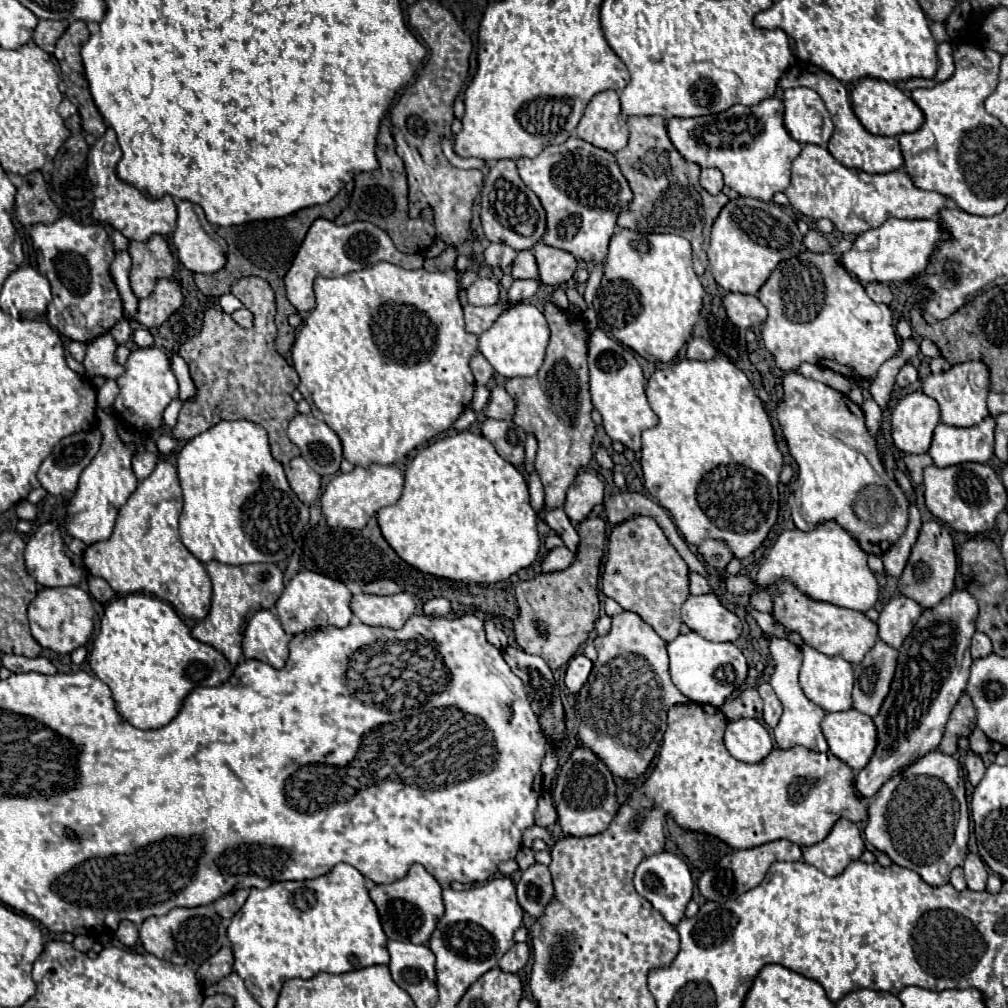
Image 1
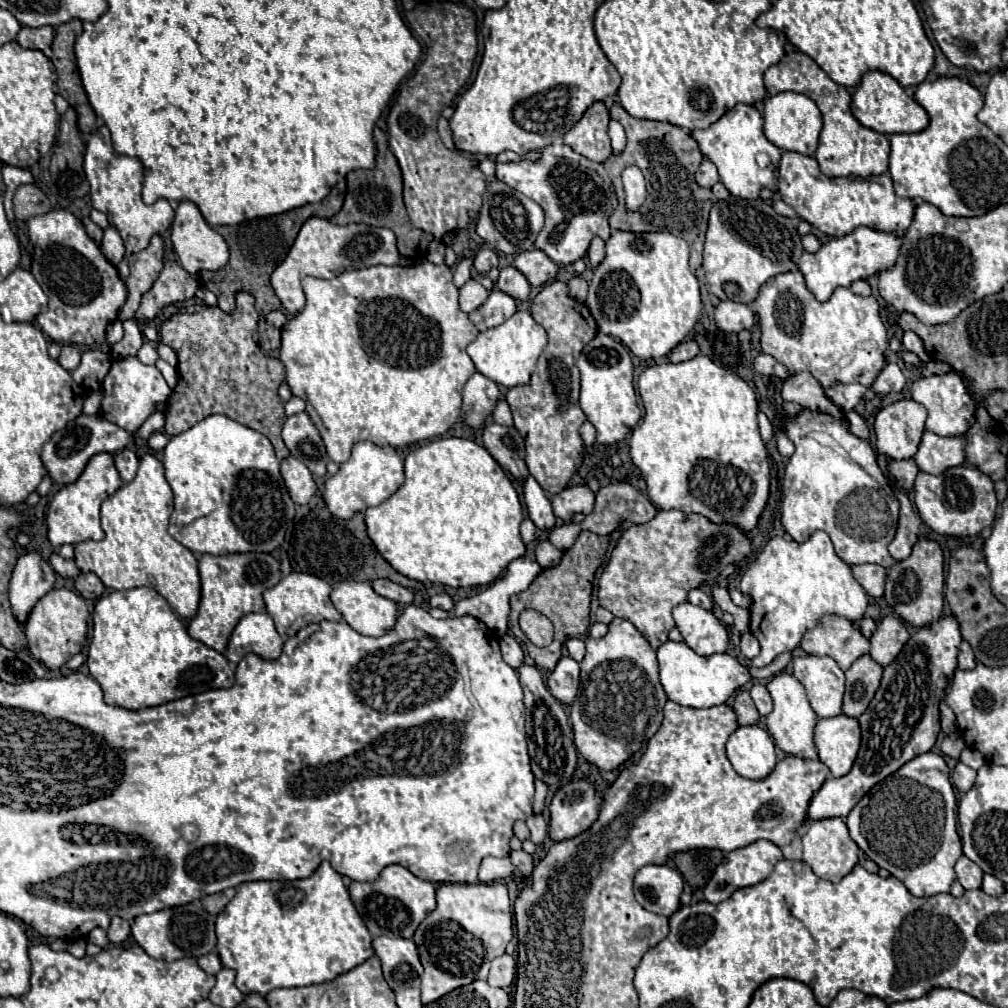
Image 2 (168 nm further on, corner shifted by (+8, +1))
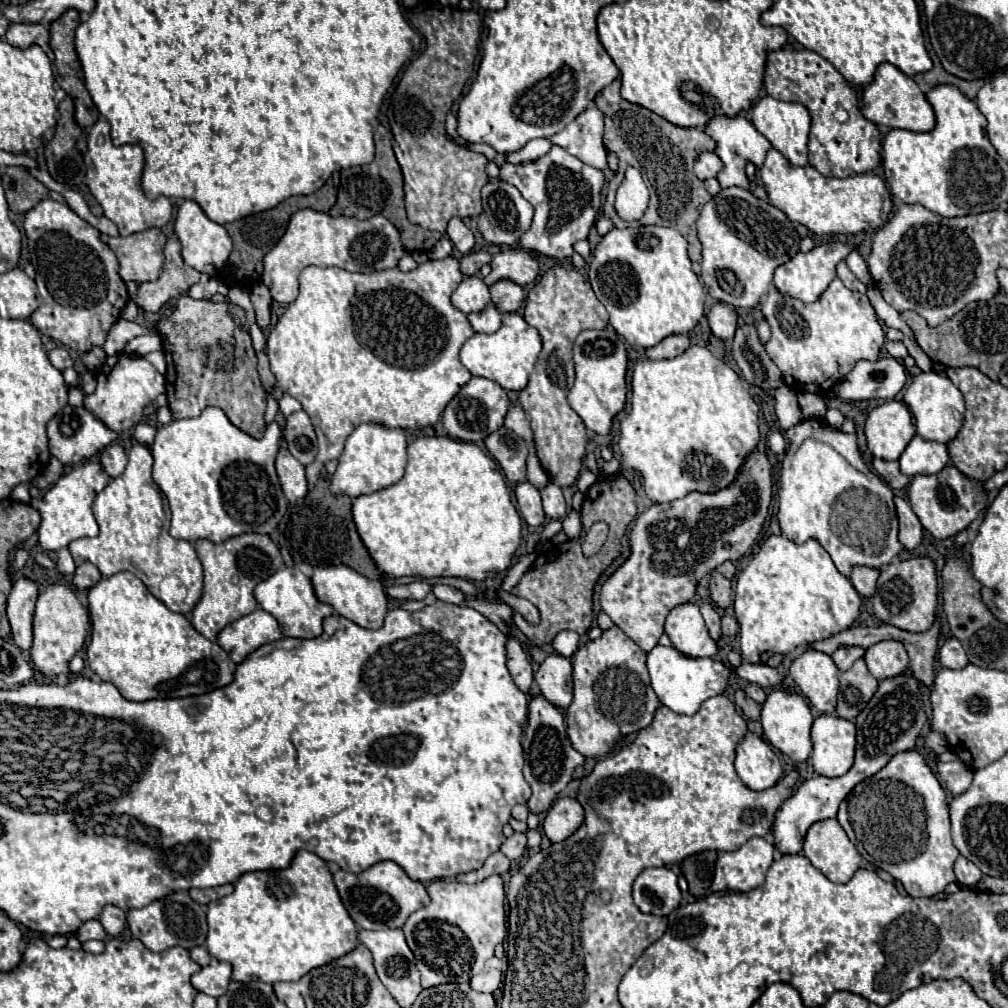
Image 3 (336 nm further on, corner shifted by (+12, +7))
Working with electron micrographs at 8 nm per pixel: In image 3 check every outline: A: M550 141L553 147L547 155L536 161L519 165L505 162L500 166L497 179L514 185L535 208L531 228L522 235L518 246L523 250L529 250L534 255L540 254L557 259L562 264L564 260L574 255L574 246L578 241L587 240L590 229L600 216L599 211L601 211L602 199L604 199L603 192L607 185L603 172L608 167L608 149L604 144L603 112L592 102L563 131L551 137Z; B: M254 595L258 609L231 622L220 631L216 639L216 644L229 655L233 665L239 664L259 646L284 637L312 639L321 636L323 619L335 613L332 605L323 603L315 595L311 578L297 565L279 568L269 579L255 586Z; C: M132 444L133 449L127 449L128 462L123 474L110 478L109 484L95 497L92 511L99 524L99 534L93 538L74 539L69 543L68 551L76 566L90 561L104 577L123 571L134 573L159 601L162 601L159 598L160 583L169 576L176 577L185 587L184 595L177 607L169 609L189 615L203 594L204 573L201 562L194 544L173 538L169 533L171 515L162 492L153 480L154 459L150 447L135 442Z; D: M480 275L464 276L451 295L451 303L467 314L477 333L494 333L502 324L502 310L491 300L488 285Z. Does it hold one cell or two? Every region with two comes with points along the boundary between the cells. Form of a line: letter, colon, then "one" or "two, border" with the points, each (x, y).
A: two, border (553, 144), (558, 144), (570, 154), (603, 171)
B: two, border (259, 607), (266, 610), (276, 620), (284, 636)
C: one
D: two, border (491, 302), (489, 301), (478, 311), (467, 314)

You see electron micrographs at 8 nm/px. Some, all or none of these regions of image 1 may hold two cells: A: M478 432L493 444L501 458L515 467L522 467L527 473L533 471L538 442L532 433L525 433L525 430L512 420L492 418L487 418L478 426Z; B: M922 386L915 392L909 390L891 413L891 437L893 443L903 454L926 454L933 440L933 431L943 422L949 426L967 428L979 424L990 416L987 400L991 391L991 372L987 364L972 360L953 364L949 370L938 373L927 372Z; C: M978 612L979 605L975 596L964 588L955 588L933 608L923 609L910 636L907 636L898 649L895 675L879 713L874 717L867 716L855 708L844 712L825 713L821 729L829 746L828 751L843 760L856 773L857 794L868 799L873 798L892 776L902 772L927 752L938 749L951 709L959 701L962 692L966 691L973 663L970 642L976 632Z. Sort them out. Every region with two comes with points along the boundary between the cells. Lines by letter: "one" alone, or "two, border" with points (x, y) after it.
A: two, border (526, 433), (523, 444), (524, 458), (522, 466)
B: two, border (920, 390), (930, 395), (938, 403), (940, 420)
C: two, border (873, 717), (872, 722), (876, 732), (875, 749), (866, 764), (856, 773)

